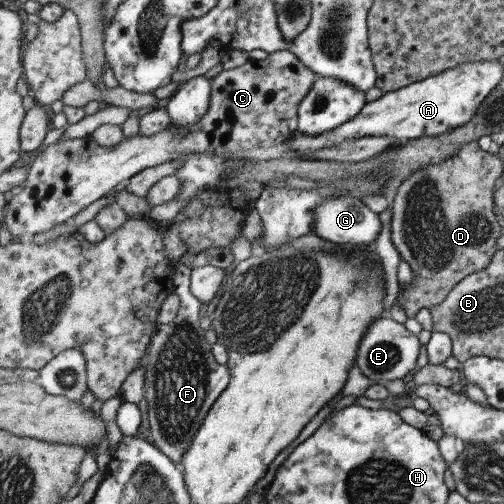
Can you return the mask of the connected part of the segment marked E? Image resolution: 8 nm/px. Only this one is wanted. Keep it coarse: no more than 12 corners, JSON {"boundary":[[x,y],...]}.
{"boundary":[[381,317],[359,341],[361,376],[383,386],[408,380],[419,346],[402,324]]}

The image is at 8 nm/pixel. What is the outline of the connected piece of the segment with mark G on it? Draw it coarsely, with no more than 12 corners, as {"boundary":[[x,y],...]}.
{"boundary":[[323,199],[312,233],[331,245],[373,244],[381,224],[359,199]]}

